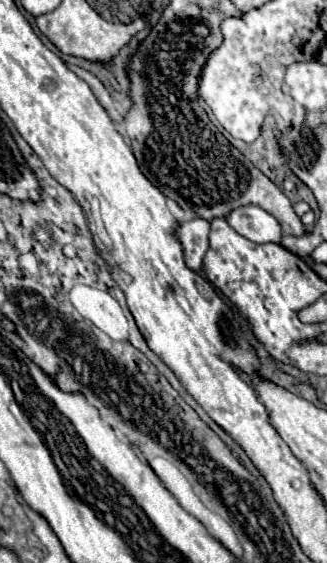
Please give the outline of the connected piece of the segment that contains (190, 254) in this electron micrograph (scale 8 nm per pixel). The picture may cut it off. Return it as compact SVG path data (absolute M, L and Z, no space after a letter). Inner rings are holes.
M193 219L181 223L177 235L185 249L185 263L193 271L203 271L203 257L209 245L209 223L205 219Z

